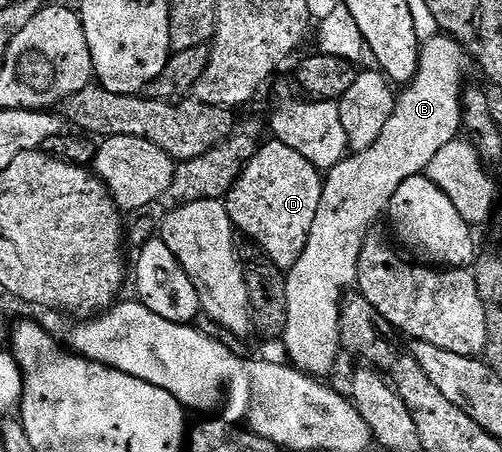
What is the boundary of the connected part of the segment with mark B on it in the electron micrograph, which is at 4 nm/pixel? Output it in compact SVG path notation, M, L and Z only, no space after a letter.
M436 35L422 42L419 50L419 71L414 81L410 82L398 94L395 106L393 107L393 115L389 115L389 123L385 123L385 127L381 131L381 135L377 135L377 143L373 143L373 147L365 147L365 151L360 153L352 152L343 158L341 163L337 163L332 169L326 170L325 180L323 183L323 194L321 195L321 203L317 203L317 216L313 219L313 231L309 231L309 243L305 247L305 251L301 251L301 259L297 259L297 263L293 263L293 267L286 270L287 286L285 287L285 303L287 304L287 318L285 319L285 331L281 338L281 344L287 348L290 364L299 372L308 374L316 379L323 379L327 372L335 365L335 360L341 354L341 342L339 339L339 310L343 304L345 294L359 280L359 262L365 256L365 248L363 244L367 241L367 232L371 229L371 224L380 216L386 214L387 208L391 205L393 195L397 191L397 187L401 187L401 183L405 183L405 179L417 177L426 174L429 163L433 163L437 151L441 151L441 147L445 147L445 143L456 140L460 136L461 126L463 123L463 106L461 104L461 90L464 88L463 82L463 57L465 58L465 50L462 45L453 37L446 35Z

